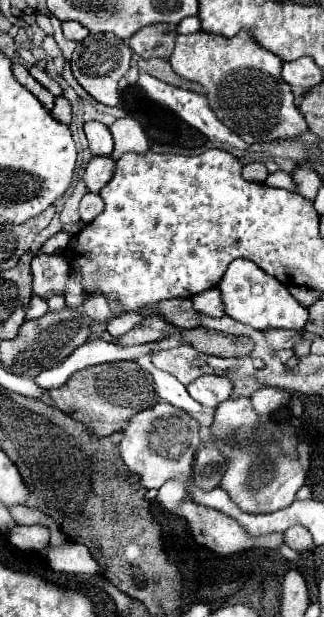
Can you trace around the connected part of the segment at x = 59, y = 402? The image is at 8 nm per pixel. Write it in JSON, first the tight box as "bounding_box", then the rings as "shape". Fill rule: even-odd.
{"bounding_box":[49,361,159,437],"shape":[[[117,361],[81,369],[71,379],[67,379],[65,385],[51,389],[49,397],[55,407],[91,427],[99,437],[123,431],[133,415],[159,403],[159,395],[153,387],[153,377],[135,361]]]}

